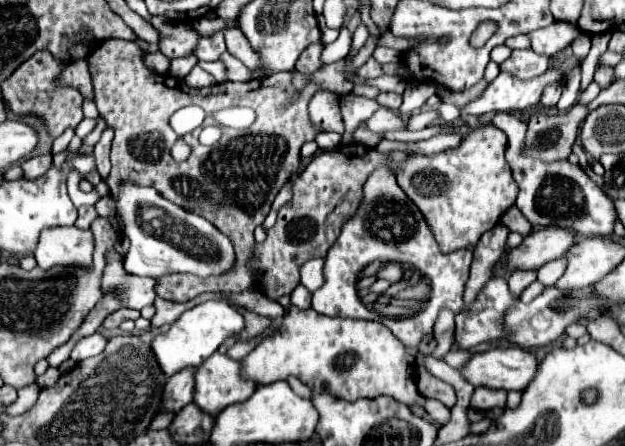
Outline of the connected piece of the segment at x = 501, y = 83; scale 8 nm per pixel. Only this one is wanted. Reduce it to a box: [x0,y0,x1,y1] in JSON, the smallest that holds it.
[460,55,580,115]

